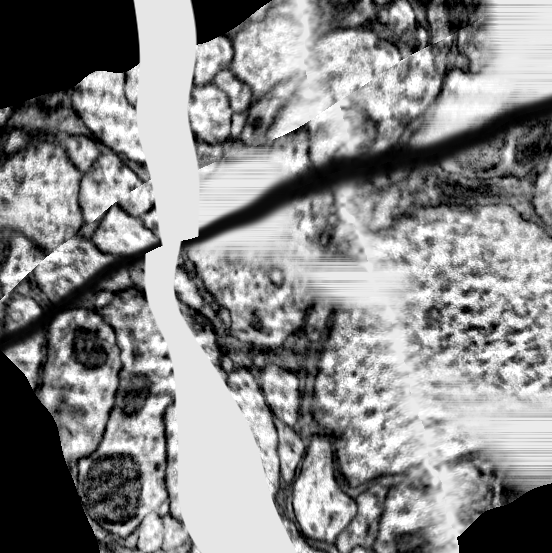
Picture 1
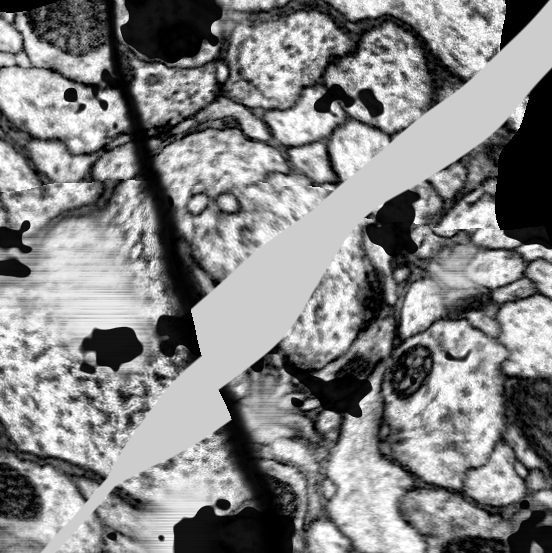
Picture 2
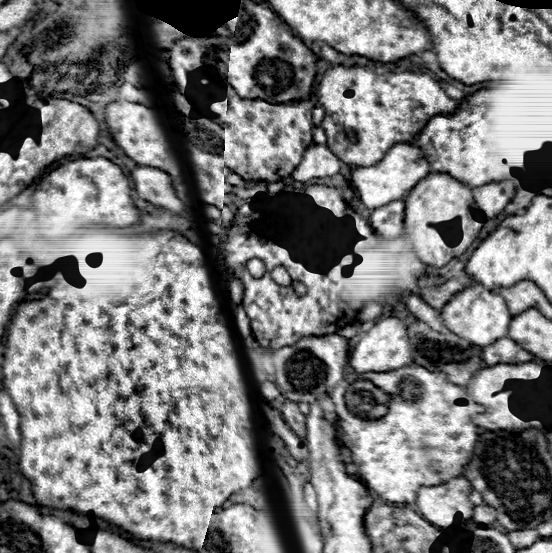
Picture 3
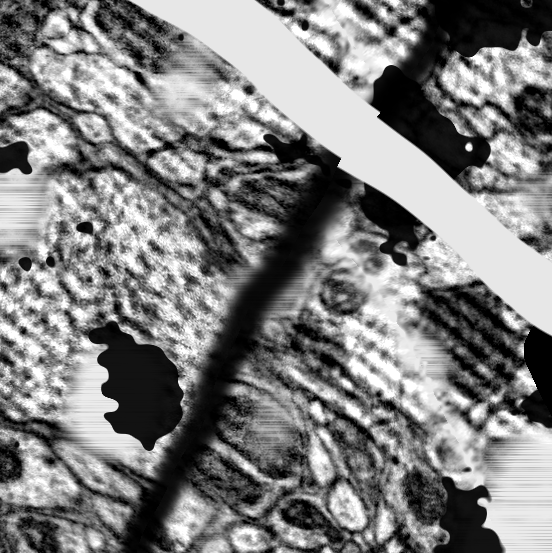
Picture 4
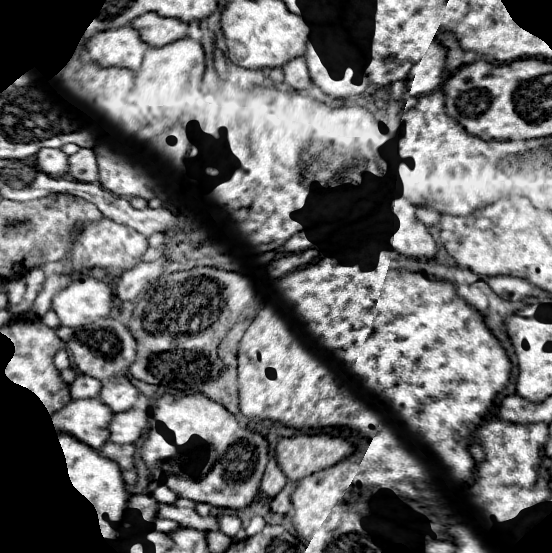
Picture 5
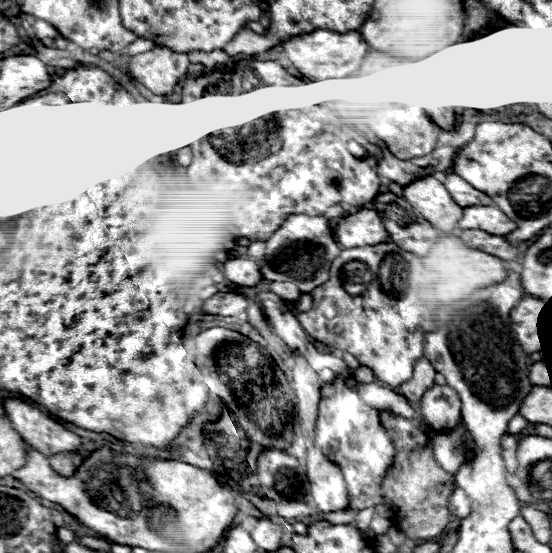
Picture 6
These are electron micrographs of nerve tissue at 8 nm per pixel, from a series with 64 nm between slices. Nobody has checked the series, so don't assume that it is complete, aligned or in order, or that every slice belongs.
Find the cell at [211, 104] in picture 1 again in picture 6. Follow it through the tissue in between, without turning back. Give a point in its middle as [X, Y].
[430, 198]

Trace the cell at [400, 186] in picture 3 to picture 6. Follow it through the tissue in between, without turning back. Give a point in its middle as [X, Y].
[326, 58]

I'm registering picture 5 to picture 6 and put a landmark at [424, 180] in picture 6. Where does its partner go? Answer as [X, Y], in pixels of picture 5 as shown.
[205, 54]

